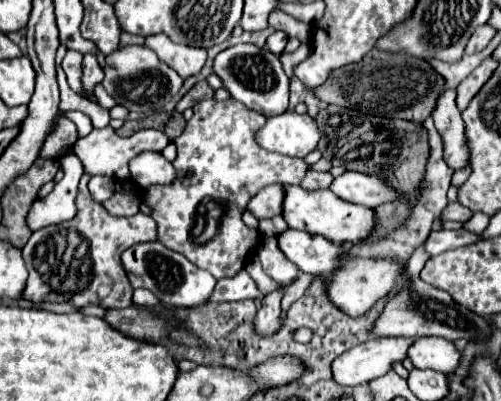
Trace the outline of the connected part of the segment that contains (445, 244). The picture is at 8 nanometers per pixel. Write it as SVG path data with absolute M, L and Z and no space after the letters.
M439 230L439 232L431 232L425 240L425 248L429 252L429 256L439 256L447 250L459 248L459 246L467 246L477 242L479 236L471 234L467 230Z

